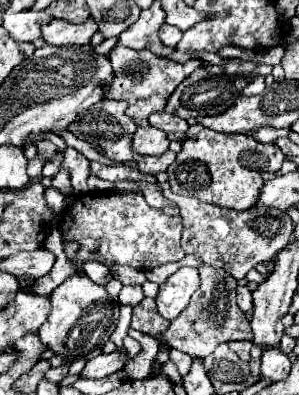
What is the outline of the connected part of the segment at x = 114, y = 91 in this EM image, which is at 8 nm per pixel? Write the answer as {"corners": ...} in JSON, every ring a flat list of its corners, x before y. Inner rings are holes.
{"corners":[[118,46,116,50,112,50,108,54,112,68,114,68,114,82,108,88,108,98,114,100,128,100,128,110,126,116,140,120,140,118,148,118,154,112,164,112,166,100,170,98,170,94,174,92,174,88,188,76,192,74,196,68,202,66,202,60,192,60,186,64,178,64,178,62,170,62,168,58,160,58,148,50,136,52,124,46]]}

